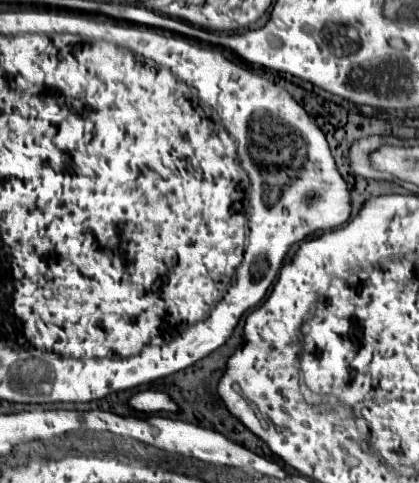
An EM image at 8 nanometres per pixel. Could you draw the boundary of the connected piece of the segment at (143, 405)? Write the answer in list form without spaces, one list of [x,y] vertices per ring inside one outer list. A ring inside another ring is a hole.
[[[144,389],[134,393],[128,399],[128,405],[138,413],[158,413],[158,411],[176,413],[178,411],[178,405],[166,393],[156,389]]]

